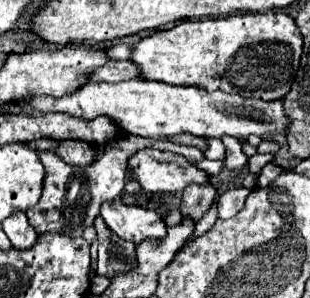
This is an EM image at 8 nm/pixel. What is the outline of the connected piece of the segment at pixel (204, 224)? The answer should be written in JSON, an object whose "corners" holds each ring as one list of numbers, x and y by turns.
{"corners":[[214,203,211,208,203,215,203,217,196,222,194,233,189,237,186,243,190,243,190,241,194,240,196,237,206,233,209,231,216,220,218,219,218,210,217,205]]}

